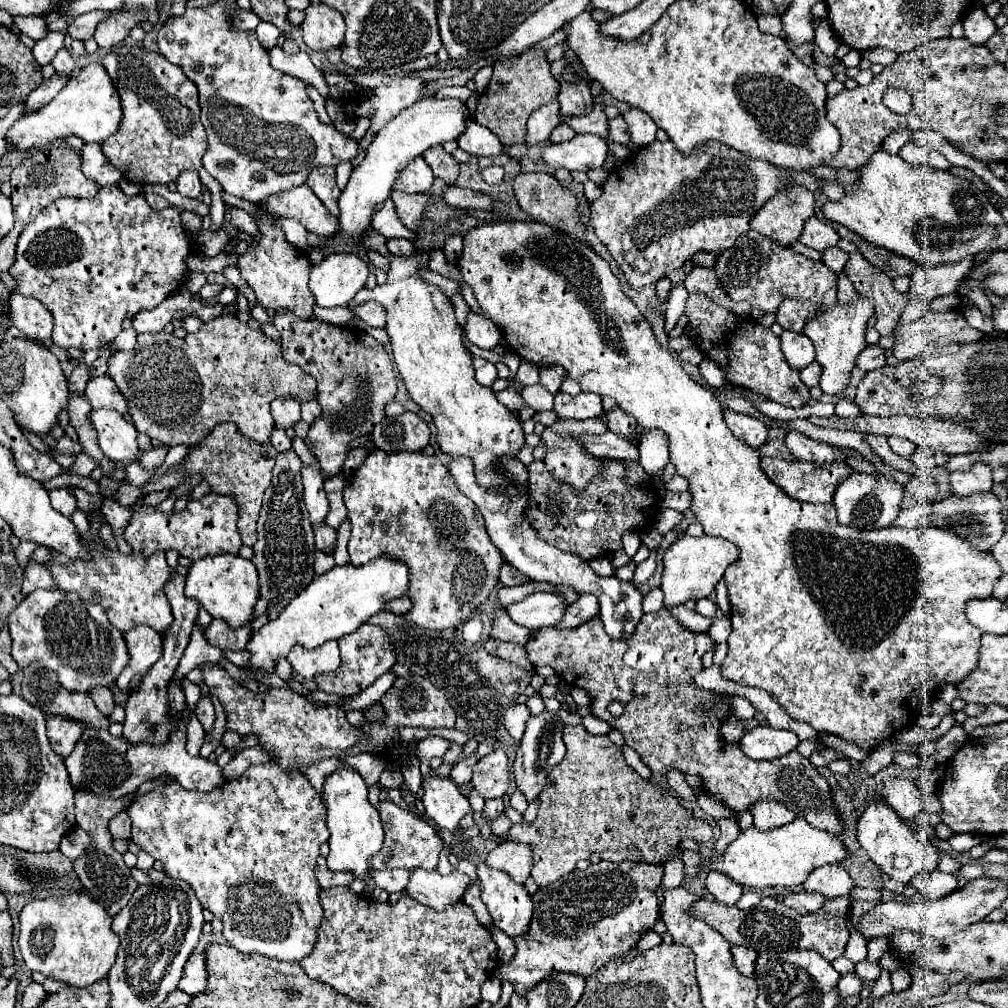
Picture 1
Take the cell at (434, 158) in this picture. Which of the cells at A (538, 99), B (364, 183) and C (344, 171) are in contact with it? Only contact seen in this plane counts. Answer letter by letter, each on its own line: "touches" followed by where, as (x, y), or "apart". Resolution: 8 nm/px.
A: apart
B: touches (431, 147)
C: apart

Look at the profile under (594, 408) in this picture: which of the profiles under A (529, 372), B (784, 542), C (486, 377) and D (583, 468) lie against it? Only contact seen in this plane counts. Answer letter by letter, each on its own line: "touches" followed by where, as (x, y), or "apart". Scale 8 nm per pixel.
A: apart
B: touches (591, 392)
C: apart
D: touches (580, 419)

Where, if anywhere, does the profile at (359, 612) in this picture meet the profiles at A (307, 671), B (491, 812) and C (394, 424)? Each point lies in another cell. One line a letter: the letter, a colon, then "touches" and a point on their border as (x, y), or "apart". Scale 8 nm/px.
A: touches (310, 648)
B: apart
C: apart

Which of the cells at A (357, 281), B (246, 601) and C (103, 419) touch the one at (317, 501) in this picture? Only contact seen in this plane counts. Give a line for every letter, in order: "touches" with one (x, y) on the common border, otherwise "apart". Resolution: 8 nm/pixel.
A: apart
B: apart
C: apart

